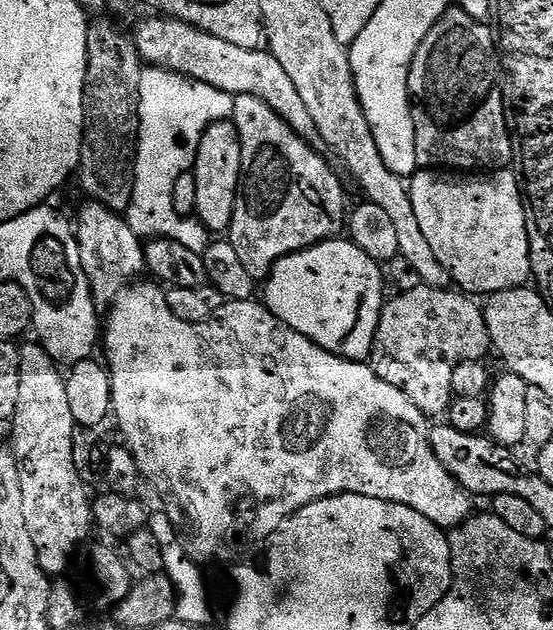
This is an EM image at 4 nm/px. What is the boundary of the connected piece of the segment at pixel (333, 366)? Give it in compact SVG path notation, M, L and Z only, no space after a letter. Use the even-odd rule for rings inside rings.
M139 280L124 287L106 311L108 314L107 324L105 320L105 366L111 380L110 409L113 411L113 418L119 421L119 430L124 438L122 441L138 460L142 477L146 481L148 478L155 485L155 490L161 497L167 498L168 506L165 506L165 510L181 531L182 541L191 558L203 564L235 562L238 558L245 557L254 546L262 547L271 535L278 531L279 525L297 513L301 507L322 498L329 498L333 494L360 494L393 504L405 504L405 508L421 512L425 520L433 520L433 524L444 528L459 526L471 517L472 495L460 486L456 478L450 478L437 460L425 426L423 430L424 415L414 409L406 398L400 396L401 391L396 386L376 376L366 361L346 362L345 359L339 358L343 356L338 353L313 344L308 338L301 336L301 332L293 332L293 328L277 321L259 300L227 300L211 318L199 323L187 323L170 311L166 304L166 293L154 281L143 281Z

